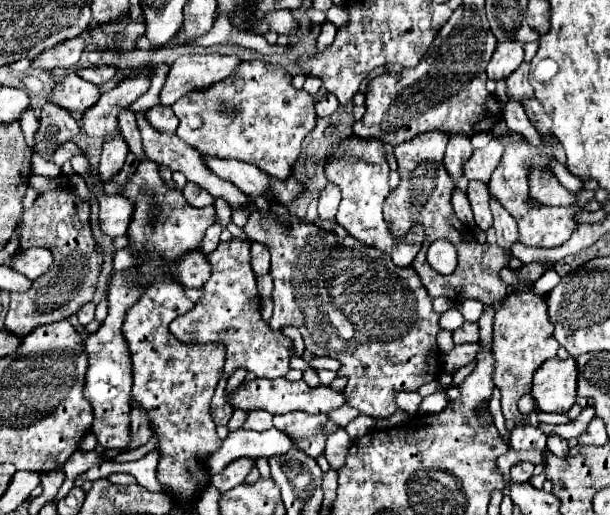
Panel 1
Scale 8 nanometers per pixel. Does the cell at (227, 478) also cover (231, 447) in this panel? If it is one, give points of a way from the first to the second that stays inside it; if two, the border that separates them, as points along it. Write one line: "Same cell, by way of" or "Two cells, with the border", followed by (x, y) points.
Two cells, with the border (211, 477), (212, 475), (217, 475), (232, 461), (242, 457), (254, 458), (255, 460)

